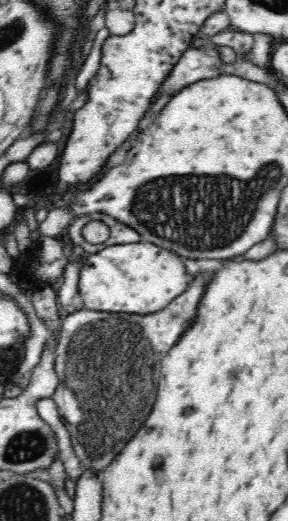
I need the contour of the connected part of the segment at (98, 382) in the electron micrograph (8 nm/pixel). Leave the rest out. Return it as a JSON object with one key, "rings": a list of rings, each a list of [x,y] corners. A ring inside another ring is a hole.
{"rings":[[[205,279],[191,281],[189,289],[169,303],[167,309],[153,315],[137,315],[124,312],[101,312],[81,309],[63,319],[60,338],[55,350],[55,371],[59,375],[59,387],[52,395],[63,423],[70,431],[74,453],[80,459],[82,467],[92,467],[94,471],[103,471],[121,449],[133,439],[137,429],[147,419],[159,383],[161,357],[177,343],[177,339],[193,325],[197,319],[197,305],[205,291]]]}

